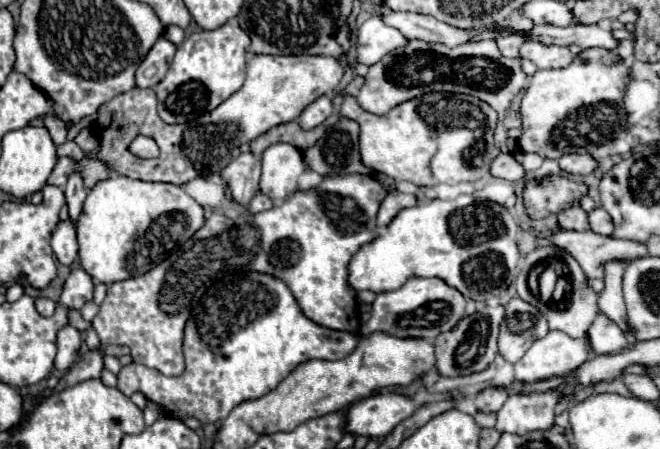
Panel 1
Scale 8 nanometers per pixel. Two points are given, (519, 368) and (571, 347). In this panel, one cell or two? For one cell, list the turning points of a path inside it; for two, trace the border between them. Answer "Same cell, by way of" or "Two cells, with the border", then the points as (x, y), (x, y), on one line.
Same cell, by way of (521, 370)

